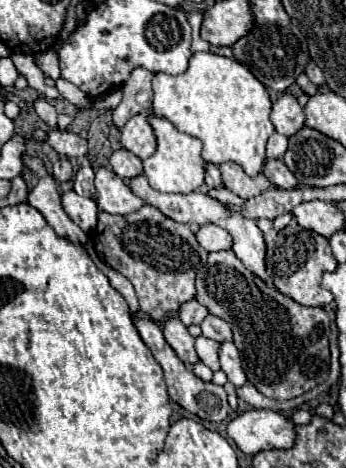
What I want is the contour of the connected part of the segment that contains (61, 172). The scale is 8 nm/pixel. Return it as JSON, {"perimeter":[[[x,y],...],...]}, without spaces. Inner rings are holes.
{"perimeter":[[[59,159],[57,163],[53,163],[53,177],[59,181],[71,181],[71,177],[73,177],[71,163],[67,159]]]}

